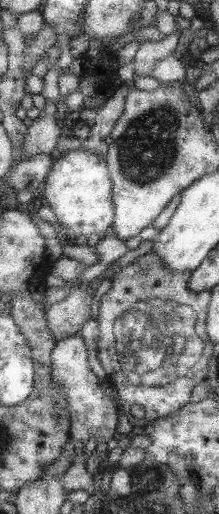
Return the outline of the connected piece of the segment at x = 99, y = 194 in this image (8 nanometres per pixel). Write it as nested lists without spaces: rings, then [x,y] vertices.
[[[75,149],[65,152],[54,164],[44,180],[43,204],[49,205],[57,220],[65,226],[69,238],[98,234],[103,238],[115,224],[112,178],[105,157]]]

